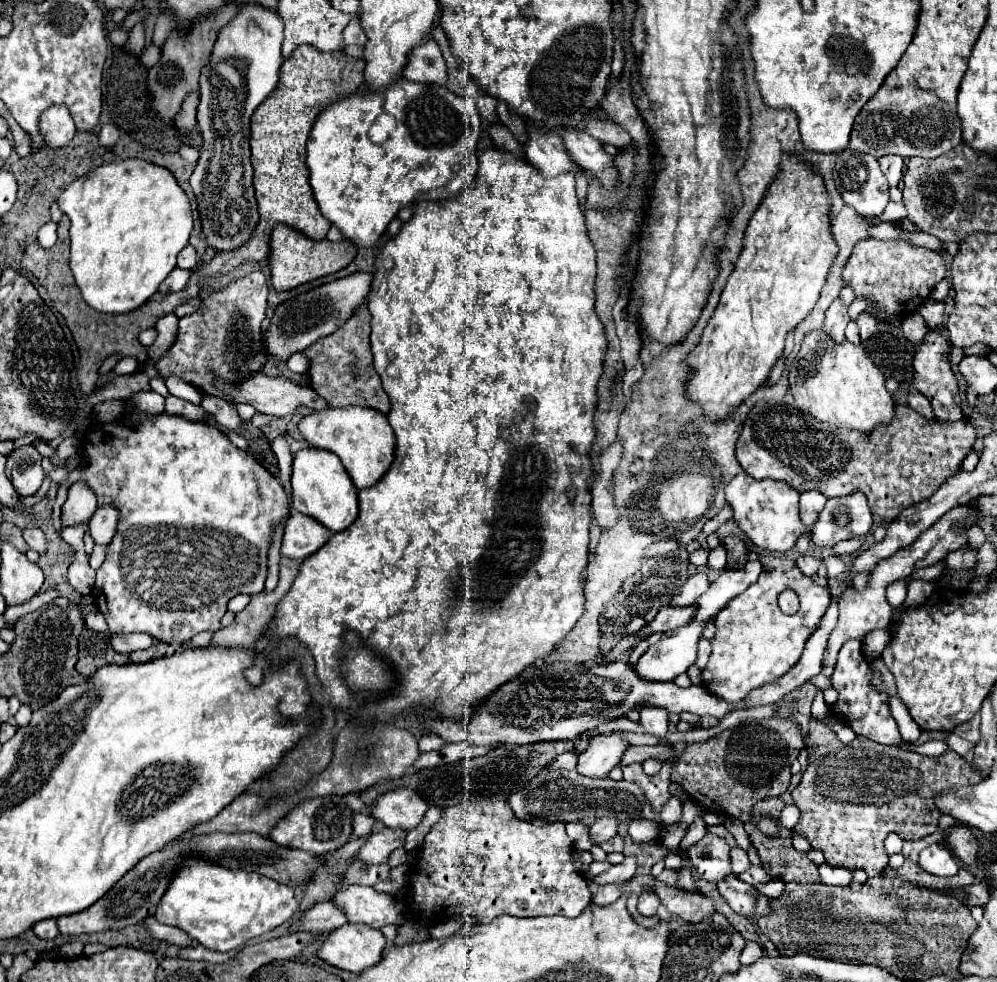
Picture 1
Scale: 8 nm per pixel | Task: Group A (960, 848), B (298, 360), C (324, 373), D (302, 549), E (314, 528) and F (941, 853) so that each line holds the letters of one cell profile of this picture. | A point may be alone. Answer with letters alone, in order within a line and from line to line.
A
B
C
D E
F

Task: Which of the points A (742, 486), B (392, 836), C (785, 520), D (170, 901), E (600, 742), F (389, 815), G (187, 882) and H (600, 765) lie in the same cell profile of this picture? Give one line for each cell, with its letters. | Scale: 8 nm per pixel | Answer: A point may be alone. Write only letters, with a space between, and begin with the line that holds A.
A C
B
D G
E H
F

